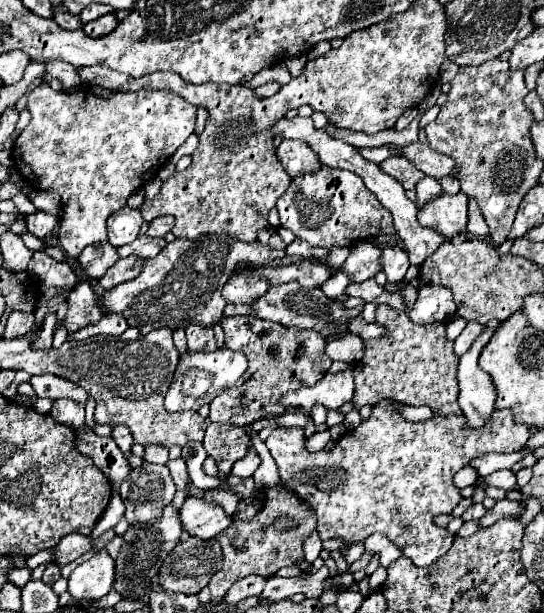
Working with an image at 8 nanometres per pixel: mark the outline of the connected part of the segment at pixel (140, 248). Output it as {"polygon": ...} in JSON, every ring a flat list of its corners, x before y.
{"polygon":[[138,235,132,243,116,247,116,251,118,251,120,257,134,255,134,257,148,259,148,257,156,257,156,253,162,251,164,245,166,245,166,239,154,239,154,237,148,237,148,235]]}

